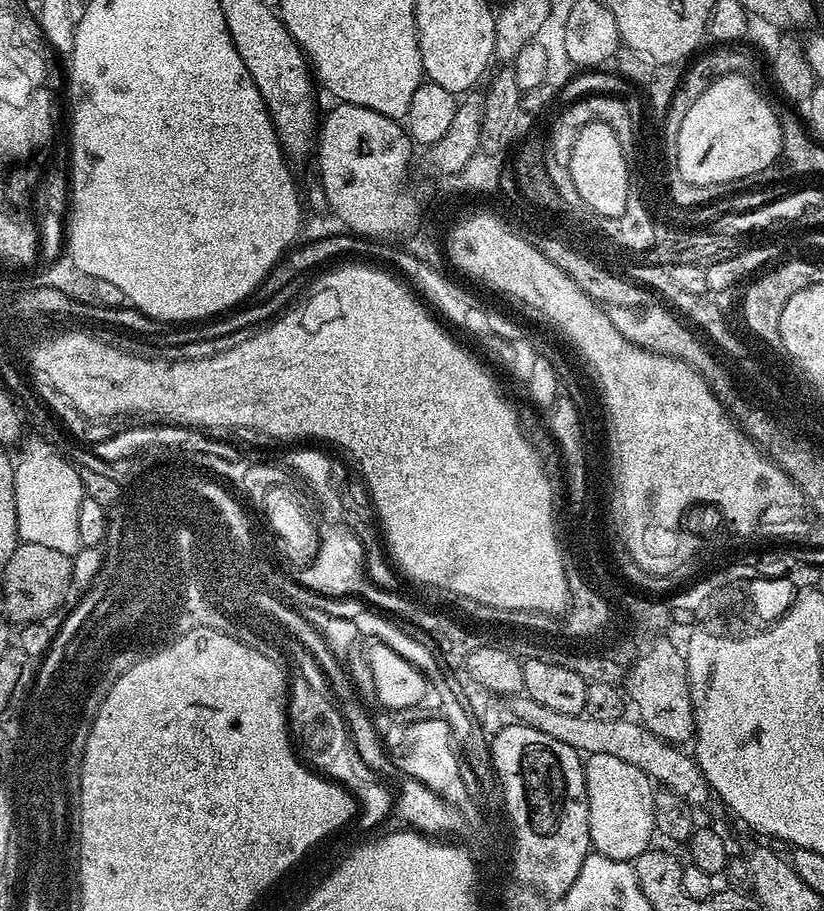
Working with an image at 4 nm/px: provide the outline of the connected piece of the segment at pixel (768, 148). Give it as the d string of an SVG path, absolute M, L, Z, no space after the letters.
M745 75L720 76L691 104L682 121L677 142L678 167L686 182L732 186L736 184L735 180L747 181L775 165L780 154L780 143L783 142L781 120L777 109L768 105L767 98L759 90Z

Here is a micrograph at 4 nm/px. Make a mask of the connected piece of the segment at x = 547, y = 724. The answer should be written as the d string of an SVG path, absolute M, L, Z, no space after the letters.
M525 699L524 713L518 716L519 723L529 724L534 730L542 730L542 734L550 734L550 738L558 738L558 742L566 742L566 746L576 749L581 754L610 754L613 758L622 758L622 762L630 762L630 766L638 766L657 785L663 786L677 795L688 805L700 806L712 796L708 780L697 766L695 759L686 756L677 745L668 743L662 737L656 737L643 723L623 718L610 722L598 722L585 714L558 714L558 710L549 710L547 706L538 706L538 702Z

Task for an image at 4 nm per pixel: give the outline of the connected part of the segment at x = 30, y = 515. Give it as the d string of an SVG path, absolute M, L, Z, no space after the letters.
M30 436L19 445L20 457L17 455L14 460L17 537L25 544L50 546L50 550L73 557L82 547L78 538L78 510L82 510L85 493L80 468L42 437Z

